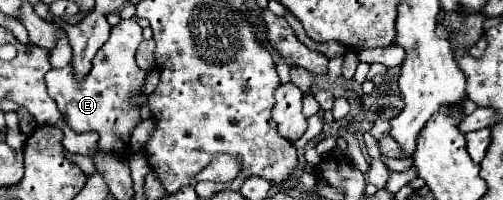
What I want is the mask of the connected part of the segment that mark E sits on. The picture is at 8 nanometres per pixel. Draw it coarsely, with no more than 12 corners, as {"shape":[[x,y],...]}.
{"shape":[[113,26],[93,68],[71,66],[45,84],[75,132],[123,156],[141,122],[131,94],[147,72],[135,62],[141,26]]}

